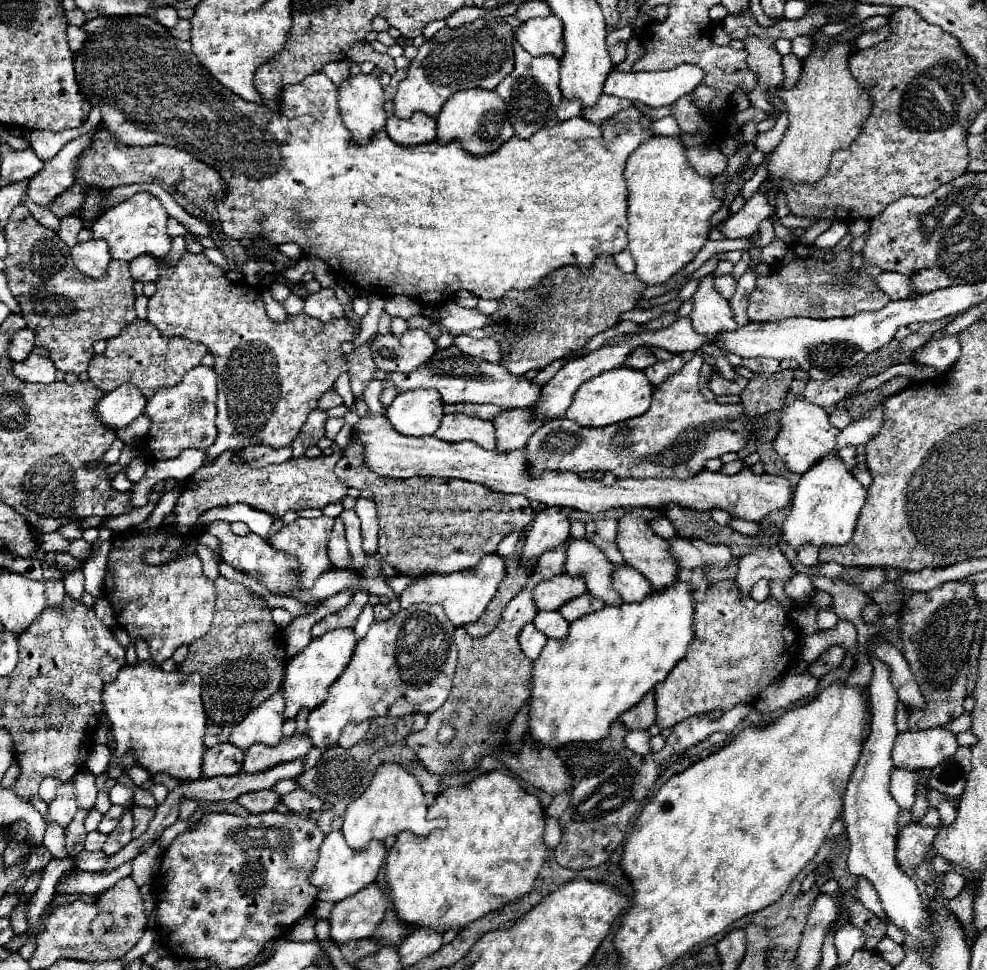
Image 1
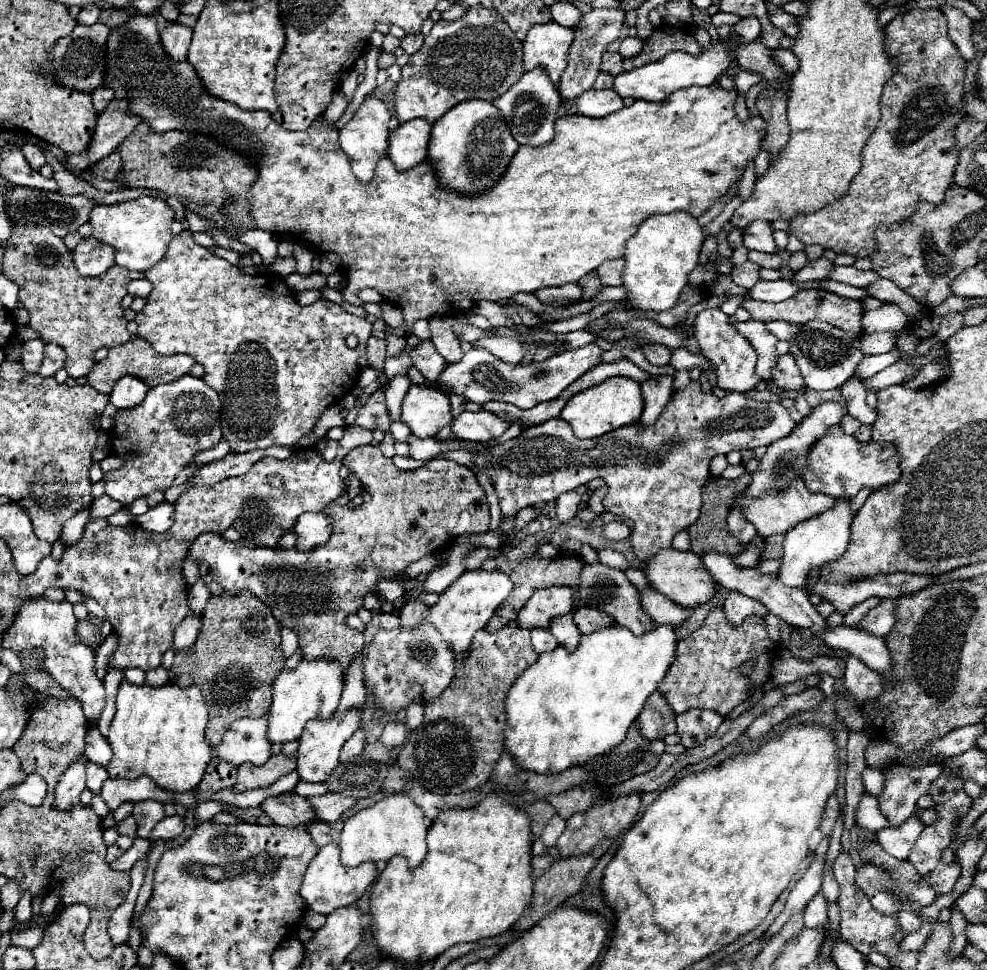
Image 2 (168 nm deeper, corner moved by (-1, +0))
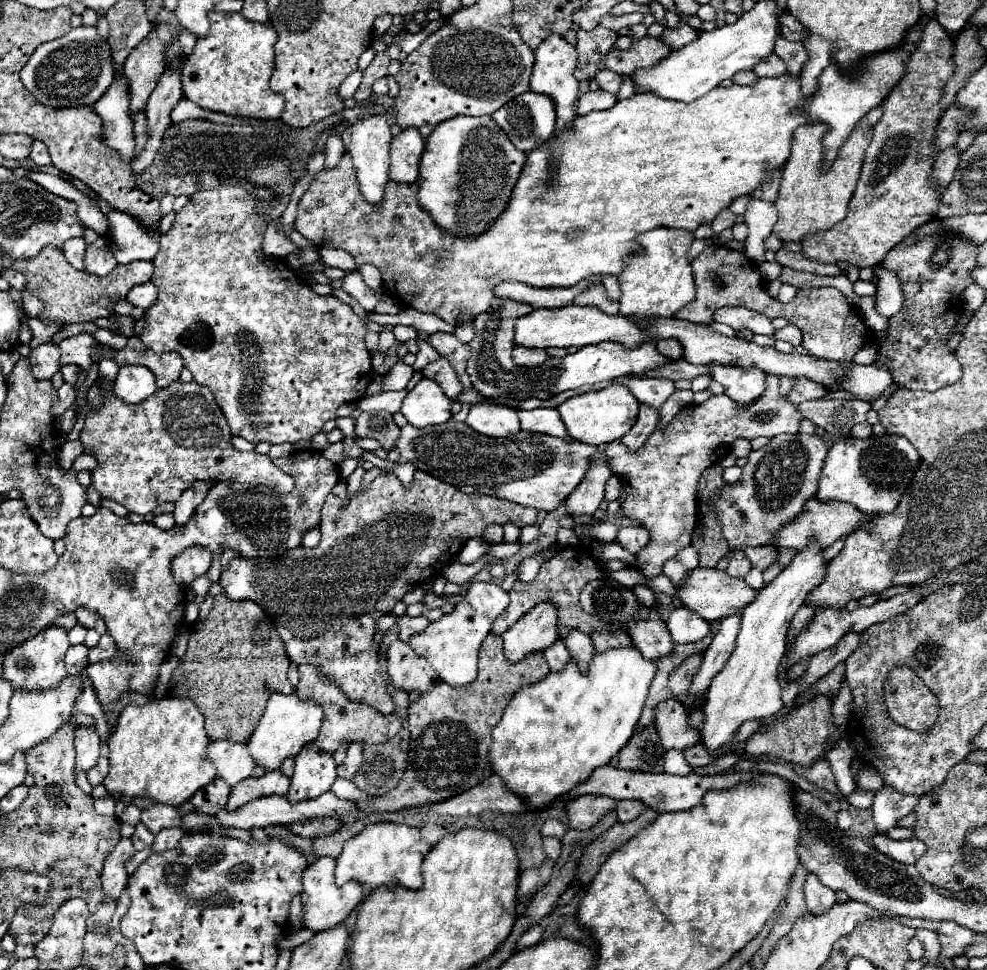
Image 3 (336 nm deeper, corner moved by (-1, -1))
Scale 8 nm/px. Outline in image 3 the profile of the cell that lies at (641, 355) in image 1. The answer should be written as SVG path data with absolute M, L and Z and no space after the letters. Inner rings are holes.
M661 339L661 341L657 343L657 351L659 351L661 355L665 355L667 359L671 359L671 361L681 359L681 355L683 355L681 345L679 345L675 339Z

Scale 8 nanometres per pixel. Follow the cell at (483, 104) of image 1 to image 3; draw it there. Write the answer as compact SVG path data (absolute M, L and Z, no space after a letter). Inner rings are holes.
M491 117L447 119L433 129L419 165L419 203L439 227L455 235L485 231L505 209L527 155L513 147Z

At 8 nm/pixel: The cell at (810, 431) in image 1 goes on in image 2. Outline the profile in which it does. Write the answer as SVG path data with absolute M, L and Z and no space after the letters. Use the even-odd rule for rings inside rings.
M833 426L809 452L809 466L805 468L803 482L811 492L821 492L833 498L853 498L861 488L871 492L891 486L899 480L901 456L895 444L887 442L859 442L845 434L839 426Z

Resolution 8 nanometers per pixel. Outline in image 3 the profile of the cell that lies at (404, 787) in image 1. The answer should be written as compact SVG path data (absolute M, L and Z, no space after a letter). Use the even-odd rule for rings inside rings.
M371 823L365 825L363 831L359 831L355 837L351 837L343 853L337 857L337 869L335 879L339 885L355 879L367 885L369 889L377 889L379 885L403 885L411 889L419 889L423 885L421 875L421 863L423 853L419 851L421 833L417 827L407 823Z

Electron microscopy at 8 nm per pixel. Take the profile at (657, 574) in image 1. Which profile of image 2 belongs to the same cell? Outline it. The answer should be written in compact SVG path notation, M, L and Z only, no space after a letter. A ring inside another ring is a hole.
M669 548L669 550L661 550L661 554L653 558L653 562L645 562L643 572L657 592L671 598L683 608L695 608L699 604L709 602L719 588L719 584L711 578L711 574L701 564L703 564L701 558L693 552L679 552L679 550Z

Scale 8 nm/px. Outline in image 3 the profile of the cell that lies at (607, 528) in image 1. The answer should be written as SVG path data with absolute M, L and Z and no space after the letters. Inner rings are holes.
M621 527L619 533L617 533L617 539L615 539L623 549L627 549L629 553L637 553L641 547L647 545L649 541L649 533L643 529L643 527Z

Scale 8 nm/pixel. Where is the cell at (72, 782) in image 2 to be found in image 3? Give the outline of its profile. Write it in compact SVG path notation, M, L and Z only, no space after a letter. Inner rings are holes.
M79 727L75 733L75 773L87 773L91 767L95 767L99 755L101 755L101 739L95 735L93 727Z

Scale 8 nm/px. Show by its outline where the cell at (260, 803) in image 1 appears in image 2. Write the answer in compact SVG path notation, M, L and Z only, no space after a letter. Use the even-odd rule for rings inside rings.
M293 792L267 798L261 804L261 808L275 824L281 824L281 826L305 826L317 820L315 808L309 804L309 800Z

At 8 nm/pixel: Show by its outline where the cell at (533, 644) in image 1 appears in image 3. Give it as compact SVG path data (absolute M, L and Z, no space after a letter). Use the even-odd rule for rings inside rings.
M557 639L553 645L549 645L543 653L545 653L545 659L547 659L551 671L563 669L565 663L571 659L569 657L569 651L567 651L567 647L565 647L565 643L561 639Z

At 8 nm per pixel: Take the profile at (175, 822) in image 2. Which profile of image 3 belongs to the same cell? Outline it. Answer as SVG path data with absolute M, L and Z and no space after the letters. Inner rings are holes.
M179 827L163 829L161 833L155 835L155 841L153 841L151 849L153 849L155 853L163 853L163 851L167 851L167 849L173 849L173 847L177 847L177 843L179 843L179 839L181 839L183 835L185 835L185 831L179 829Z

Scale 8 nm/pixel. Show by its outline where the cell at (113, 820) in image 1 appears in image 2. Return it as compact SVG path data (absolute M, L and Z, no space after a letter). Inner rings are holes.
M129 816L125 822L121 822L121 824L117 824L117 830L119 830L119 834L123 834L123 836L131 836L131 838L137 838L137 824L135 824L135 818L133 816Z

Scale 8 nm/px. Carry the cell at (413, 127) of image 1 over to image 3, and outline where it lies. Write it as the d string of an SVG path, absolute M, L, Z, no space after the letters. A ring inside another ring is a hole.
M415 127L403 129L397 137L393 137L389 179L399 183L415 183L419 177L419 161L423 147L425 141Z

